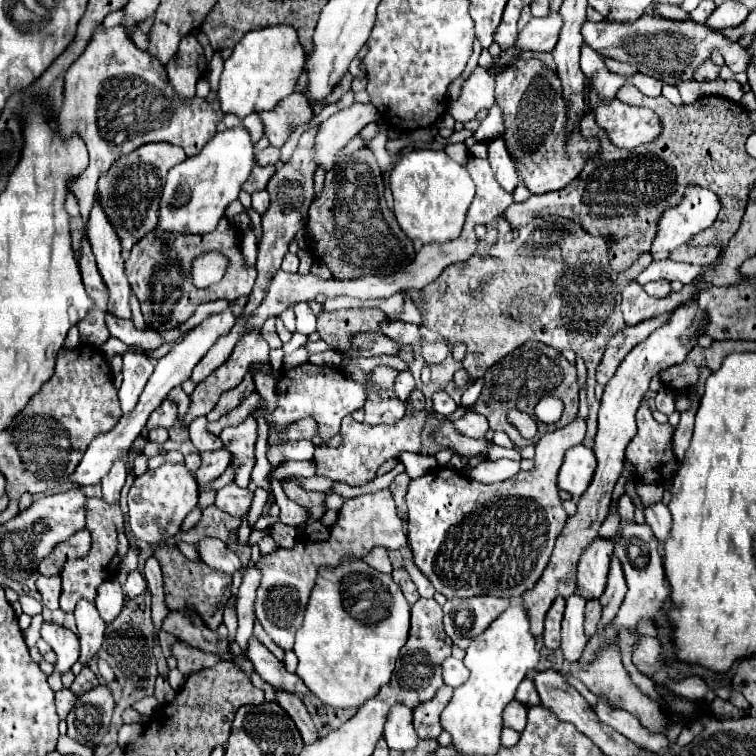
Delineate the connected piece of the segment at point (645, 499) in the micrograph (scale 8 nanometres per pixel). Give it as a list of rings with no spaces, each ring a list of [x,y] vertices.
[[[650,483],[650,485],[638,487],[638,495],[644,505],[654,505],[654,503],[662,501],[662,491],[664,491],[662,483]]]

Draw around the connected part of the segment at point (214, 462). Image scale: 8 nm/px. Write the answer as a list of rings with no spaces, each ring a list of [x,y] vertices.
[[[224,449],[218,451],[204,451],[202,453],[202,465],[196,471],[198,483],[210,483],[216,477],[220,477],[230,463],[230,453]]]

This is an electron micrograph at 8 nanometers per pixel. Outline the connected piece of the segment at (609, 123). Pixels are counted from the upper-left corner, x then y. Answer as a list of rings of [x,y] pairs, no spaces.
[[[614,99],[606,107],[596,107],[596,123],[604,127],[618,147],[638,147],[660,133],[660,119],[650,109],[630,107]]]

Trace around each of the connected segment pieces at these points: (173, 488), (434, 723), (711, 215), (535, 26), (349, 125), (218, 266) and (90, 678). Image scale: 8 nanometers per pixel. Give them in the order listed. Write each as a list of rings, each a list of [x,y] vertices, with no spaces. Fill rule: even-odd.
[[[162,463],[158,469],[148,471],[134,479],[128,493],[128,521],[132,533],[150,545],[170,541],[178,531],[186,515],[198,503],[198,483],[192,471],[184,463]]]
[[[444,685],[436,691],[436,697],[432,701],[426,701],[414,709],[414,729],[418,737],[422,739],[436,739],[442,733],[440,725],[440,713],[452,699],[452,687]]]
[[[688,185],[682,199],[678,201],[678,205],[664,209],[664,213],[658,221],[658,233],[656,233],[652,249],[650,249],[652,257],[654,259],[668,259],[672,249],[686,245],[696,233],[708,229],[716,221],[718,211],[720,211],[720,201],[710,189],[702,189],[698,185]]]
[[[552,11],[548,17],[532,17],[528,21],[528,25],[518,33],[518,41],[512,47],[514,57],[522,51],[522,49],[530,49],[530,51],[552,51],[554,43],[558,41],[562,29],[562,15],[558,11]]]
[[[354,103],[348,109],[342,109],[328,117],[320,125],[320,133],[316,137],[316,163],[330,171],[336,165],[336,153],[354,137],[358,135],[368,123],[376,121],[378,109],[370,103]]]
[[[206,253],[200,255],[198,259],[194,259],[192,263],[192,277],[194,277],[194,285],[196,287],[210,287],[214,283],[218,283],[226,271],[226,257],[222,253]]]
[[[84,667],[84,669],[80,671],[80,675],[76,675],[76,679],[74,679],[74,683],[72,683],[70,689],[72,689],[76,695],[82,695],[82,693],[90,691],[90,689],[96,687],[96,685],[98,685],[96,673],[94,673],[90,667]]]

